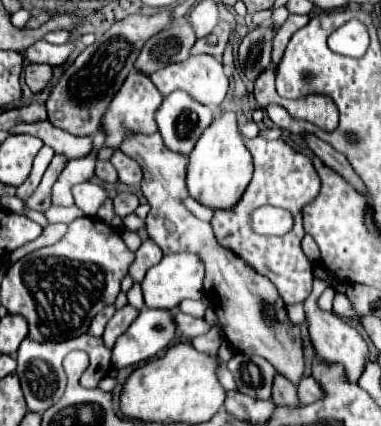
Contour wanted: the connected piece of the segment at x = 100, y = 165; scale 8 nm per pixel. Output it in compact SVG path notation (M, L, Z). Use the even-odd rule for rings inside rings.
M98 159L98 161L96 161L94 175L96 175L98 179L102 177L102 181L106 181L106 183L116 183L116 181L118 181L118 177L116 177L116 173L114 173L110 161L102 161L102 159Z

